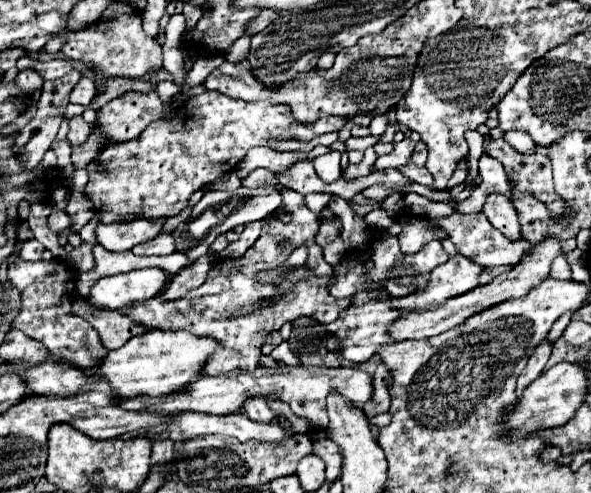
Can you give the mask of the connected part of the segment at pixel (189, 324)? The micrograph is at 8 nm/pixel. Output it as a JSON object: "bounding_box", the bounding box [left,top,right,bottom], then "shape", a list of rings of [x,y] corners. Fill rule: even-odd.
{"bounding_box":[126,169,352,369],"shape":[[[254,169],[242,185],[248,187],[276,187],[282,193],[282,209],[292,215],[290,223],[274,221],[268,223],[268,227],[262,227],[262,237],[242,255],[240,259],[226,259],[218,263],[218,269],[212,269],[206,283],[188,295],[180,299],[150,299],[138,305],[132,305],[126,309],[126,315],[146,329],[162,329],[162,331],[190,331],[196,337],[212,337],[218,343],[222,343],[228,351],[232,351],[236,357],[240,357],[240,369],[254,369],[256,359],[262,355],[260,347],[268,333],[278,331],[286,321],[292,321],[300,315],[312,317],[318,323],[332,323],[338,319],[338,315],[352,305],[352,297],[346,299],[334,299],[328,293],[328,281],[330,281],[330,269],[326,269],[326,261],[322,257],[322,247],[316,245],[314,237],[318,233],[318,227],[322,223],[322,217],[318,213],[312,213],[306,203],[304,195],[290,191],[282,187],[276,179],[276,175],[268,169]],[[280,243],[288,243],[284,249]],[[300,247],[308,247],[308,259],[304,263],[304,269],[308,271],[304,279],[300,279],[290,289],[280,291],[282,281],[288,277],[292,267],[286,267],[280,277],[272,283],[260,283],[256,281],[256,273],[264,269],[278,269],[286,263],[288,255]],[[268,303],[268,305],[264,305]]]}

